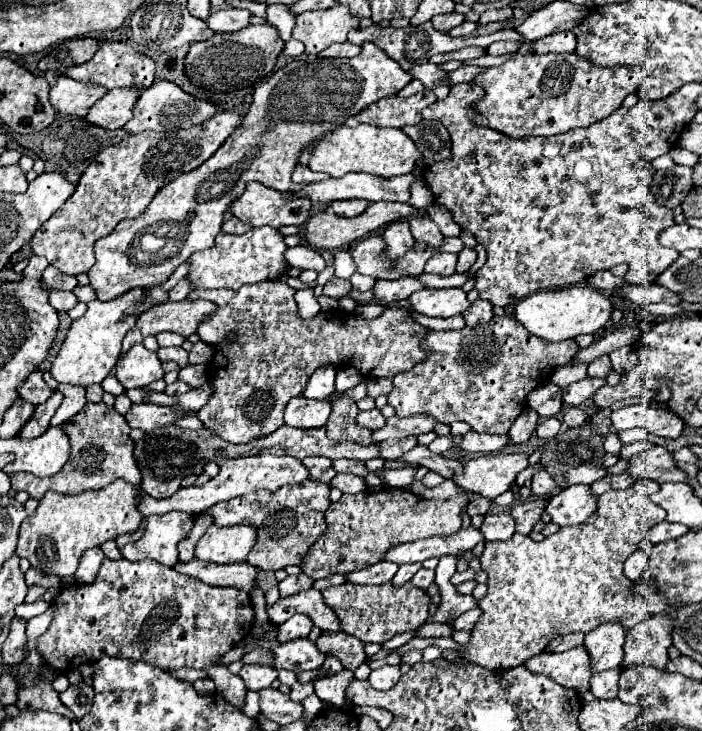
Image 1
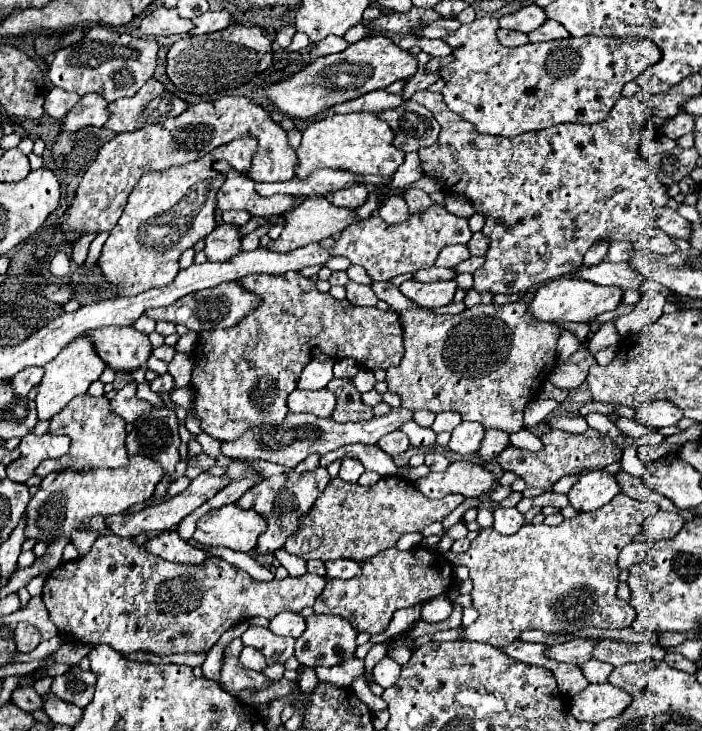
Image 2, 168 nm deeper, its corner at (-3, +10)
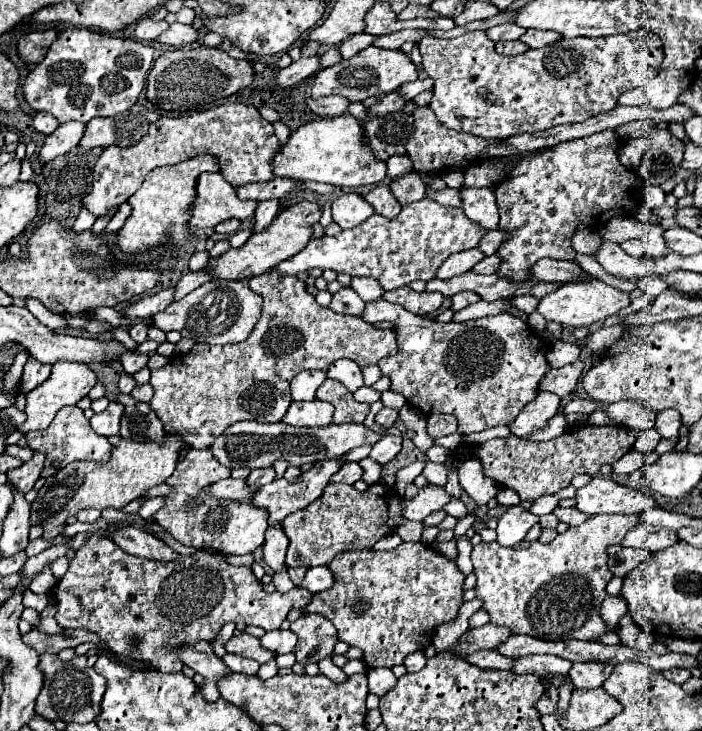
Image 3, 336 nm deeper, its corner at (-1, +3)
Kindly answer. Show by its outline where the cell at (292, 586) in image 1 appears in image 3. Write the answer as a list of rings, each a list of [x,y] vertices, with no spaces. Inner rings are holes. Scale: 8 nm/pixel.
[[[280,525],[268,527],[268,531],[266,531],[266,541],[264,541],[262,549],[264,549],[264,561],[266,561],[266,565],[268,565],[274,573],[288,569],[288,565],[284,563],[286,547],[288,547],[288,537],[284,535],[282,527],[280,527]]]

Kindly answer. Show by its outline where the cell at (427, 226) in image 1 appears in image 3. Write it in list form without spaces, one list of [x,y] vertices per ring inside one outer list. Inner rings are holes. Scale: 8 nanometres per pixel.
[[[412,171],[408,175],[394,179],[390,183],[390,191],[394,193],[394,197],[400,205],[410,205],[410,203],[416,203],[426,197],[426,183],[420,173]]]

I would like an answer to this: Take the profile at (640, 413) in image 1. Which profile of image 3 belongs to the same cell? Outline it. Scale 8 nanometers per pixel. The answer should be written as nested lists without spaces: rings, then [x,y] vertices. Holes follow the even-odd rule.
[[[666,409],[660,411],[656,417],[656,429],[662,437],[678,437],[678,429],[680,429],[680,413],[674,409]]]

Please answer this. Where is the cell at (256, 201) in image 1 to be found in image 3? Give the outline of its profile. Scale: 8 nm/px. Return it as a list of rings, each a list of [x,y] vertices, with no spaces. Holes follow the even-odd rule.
[[[202,173],[198,177],[198,197],[192,211],[192,227],[216,227],[226,219],[254,217],[258,203],[240,201],[222,173]]]

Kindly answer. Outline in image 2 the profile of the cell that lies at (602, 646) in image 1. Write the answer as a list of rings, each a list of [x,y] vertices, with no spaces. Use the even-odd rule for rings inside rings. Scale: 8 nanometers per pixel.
[[[572,638],[570,642],[548,646],[544,656],[556,662],[582,664],[592,658],[592,644],[596,644],[594,638]]]

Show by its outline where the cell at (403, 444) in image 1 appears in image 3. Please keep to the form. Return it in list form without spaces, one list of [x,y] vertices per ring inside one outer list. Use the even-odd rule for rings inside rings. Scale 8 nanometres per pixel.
[[[386,435],[382,437],[370,451],[370,457],[382,465],[386,465],[388,461],[392,461],[402,447],[402,437],[400,435]]]

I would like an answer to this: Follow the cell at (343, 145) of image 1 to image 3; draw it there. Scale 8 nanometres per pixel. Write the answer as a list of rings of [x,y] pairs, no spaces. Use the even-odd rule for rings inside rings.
[[[342,115],[332,119],[314,119],[300,125],[274,157],[274,175],[298,181],[332,183],[336,187],[360,187],[384,181],[386,161],[378,161],[378,157],[374,157],[374,149],[370,149],[360,121],[352,115]]]

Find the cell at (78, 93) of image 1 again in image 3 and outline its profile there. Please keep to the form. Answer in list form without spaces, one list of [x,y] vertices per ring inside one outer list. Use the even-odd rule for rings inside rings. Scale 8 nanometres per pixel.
[[[36,113],[34,115],[34,127],[40,131],[40,133],[44,133],[44,135],[50,135],[56,127],[58,127],[60,123],[58,123],[58,119],[56,117],[52,117],[52,113]]]

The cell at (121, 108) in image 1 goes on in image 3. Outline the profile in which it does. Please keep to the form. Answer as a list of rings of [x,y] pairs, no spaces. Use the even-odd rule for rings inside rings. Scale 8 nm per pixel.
[[[68,121],[58,125],[58,129],[46,137],[40,151],[40,161],[48,163],[58,155],[68,153],[72,147],[78,145],[84,131],[86,131],[86,123],[82,121]]]

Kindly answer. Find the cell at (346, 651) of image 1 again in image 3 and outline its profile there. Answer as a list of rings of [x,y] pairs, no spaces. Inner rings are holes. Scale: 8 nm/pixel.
[[[308,613],[296,619],[290,625],[290,629],[298,635],[294,653],[300,665],[306,667],[310,663],[318,663],[334,655],[334,645],[338,643],[338,631],[326,617]]]

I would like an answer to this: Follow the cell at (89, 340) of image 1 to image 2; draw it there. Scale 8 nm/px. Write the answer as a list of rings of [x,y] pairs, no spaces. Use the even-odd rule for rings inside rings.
[[[78,338],[78,340],[70,342],[52,362],[48,362],[48,366],[44,366],[46,374],[44,374],[42,382],[38,384],[38,394],[36,394],[36,400],[34,400],[36,402],[36,410],[38,410],[38,420],[50,420],[72,398],[86,394],[88,386],[94,380],[100,378],[104,368],[106,368],[104,362],[92,350],[92,344],[86,338]]]

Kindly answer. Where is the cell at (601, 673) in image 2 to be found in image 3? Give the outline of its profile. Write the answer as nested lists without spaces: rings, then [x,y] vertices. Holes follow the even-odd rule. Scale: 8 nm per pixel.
[[[574,663],[568,675],[576,689],[596,689],[610,677],[612,669],[608,663]]]

